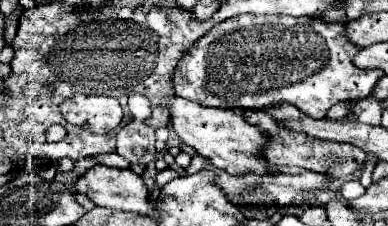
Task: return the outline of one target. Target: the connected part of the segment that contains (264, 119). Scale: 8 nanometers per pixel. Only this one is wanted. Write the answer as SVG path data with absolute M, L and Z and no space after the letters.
M244 111L242 115L248 123L252 123L254 127L260 127L268 135L268 147L264 147L264 157L268 159L268 163L296 165L308 171L316 171L320 175L332 175L332 179L344 179L364 167L366 155L358 147L352 147L346 143L332 143L332 141L324 143L320 139L312 139L310 135L304 135L302 131L288 131L284 123L274 121L272 115L264 111Z

